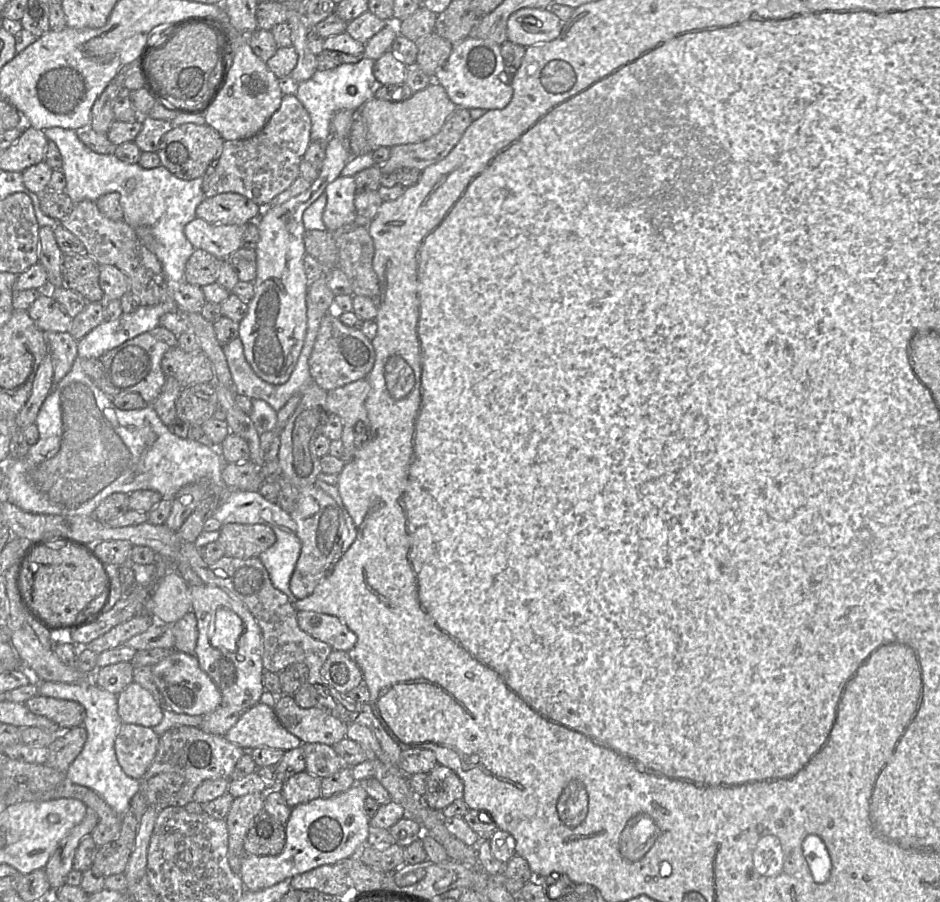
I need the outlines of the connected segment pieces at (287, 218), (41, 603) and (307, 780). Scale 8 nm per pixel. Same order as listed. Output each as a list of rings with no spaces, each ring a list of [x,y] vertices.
[[[331,136],[326,143],[326,158],[318,178],[309,189],[281,205],[264,208],[257,218],[260,239],[255,248],[257,275],[253,281],[254,296],[248,302],[247,314],[239,322],[239,338],[247,362],[262,380],[270,384],[287,382],[297,364],[307,333],[307,291],[310,282],[304,269],[307,252],[303,213],[324,194],[330,183],[341,176],[343,168],[352,159],[349,138]]]
[[[69,542],[37,547],[18,570],[16,585],[22,599],[40,620],[57,625],[80,621],[102,608],[109,578],[91,550]]]
[[[303,771],[285,779],[278,789],[286,803],[293,808],[321,797],[321,778]]]

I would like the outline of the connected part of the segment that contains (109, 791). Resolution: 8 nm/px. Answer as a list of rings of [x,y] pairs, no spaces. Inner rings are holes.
[[[38,682],[38,695],[74,701],[84,707],[86,717],[82,727],[86,730],[87,739],[81,753],[66,771],[66,780],[91,789],[117,814],[125,814],[131,799],[140,790],[140,782],[123,772],[116,757],[114,743],[123,725],[118,715],[117,695],[99,688],[93,682],[77,684]]]

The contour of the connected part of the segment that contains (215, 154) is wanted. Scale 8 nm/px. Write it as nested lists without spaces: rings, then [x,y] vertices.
[[[184,123],[164,134],[156,153],[161,166],[180,179],[192,180],[201,178],[207,173],[221,155],[224,142],[222,136],[208,125]]]

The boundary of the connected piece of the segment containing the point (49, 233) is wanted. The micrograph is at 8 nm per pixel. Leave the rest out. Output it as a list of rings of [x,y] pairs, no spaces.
[[[49,226],[40,227],[38,263],[46,269],[50,288],[63,286],[61,269],[63,256],[64,254],[56,242],[53,228]]]

